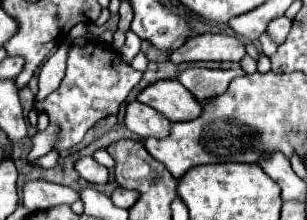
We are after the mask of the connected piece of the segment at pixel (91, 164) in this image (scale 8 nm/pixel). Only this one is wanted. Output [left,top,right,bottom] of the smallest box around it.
[76,156,110,184]

